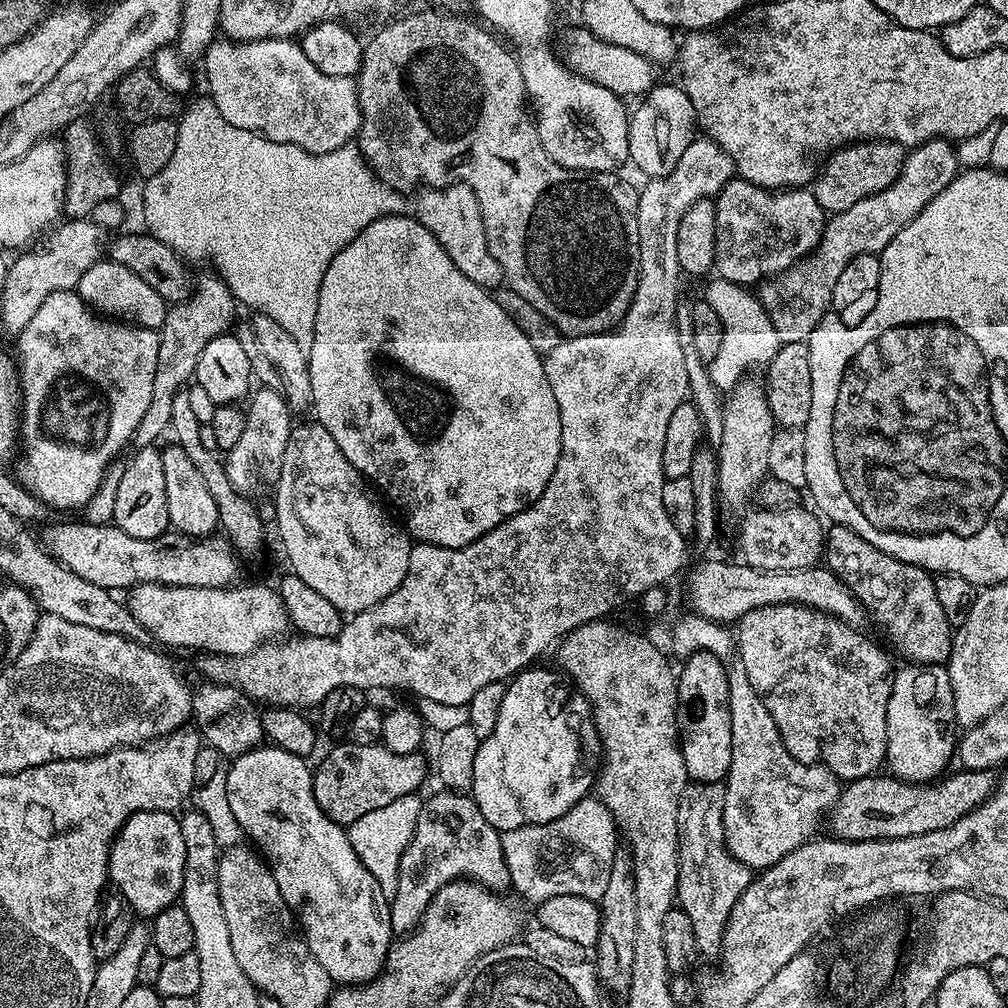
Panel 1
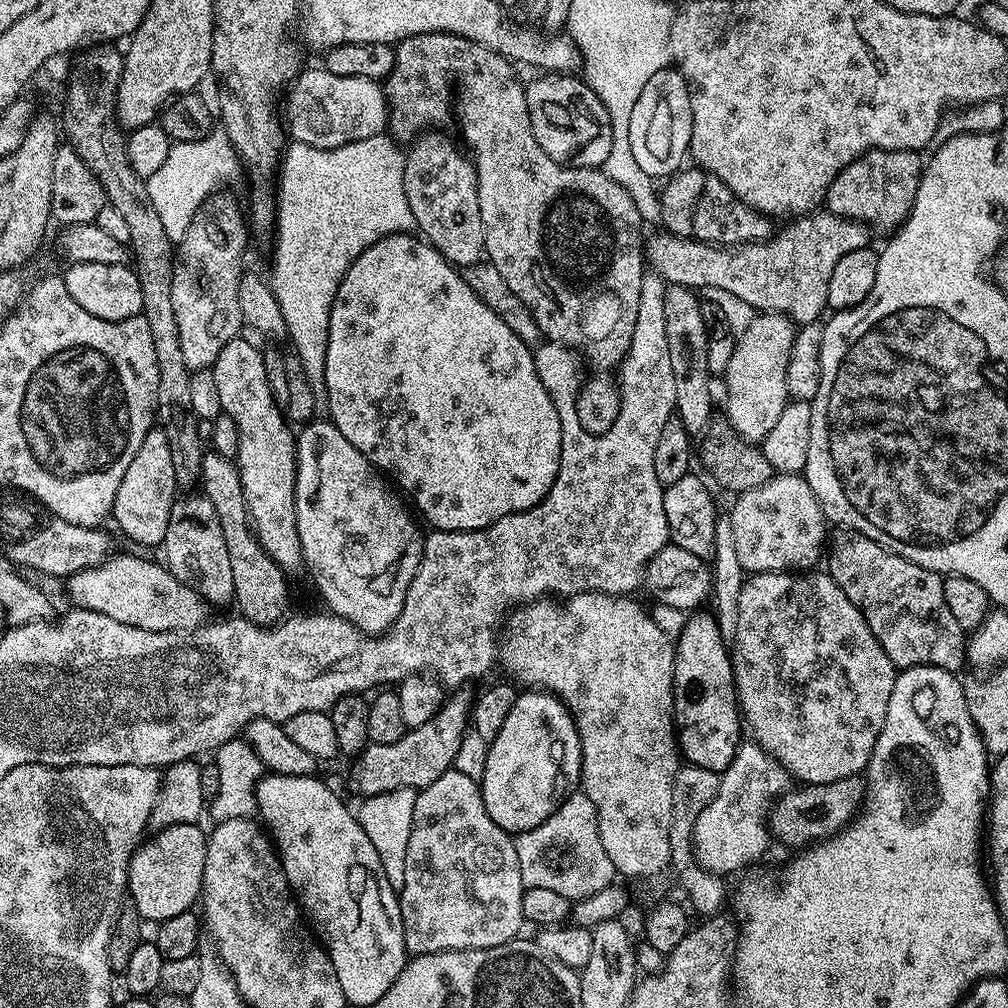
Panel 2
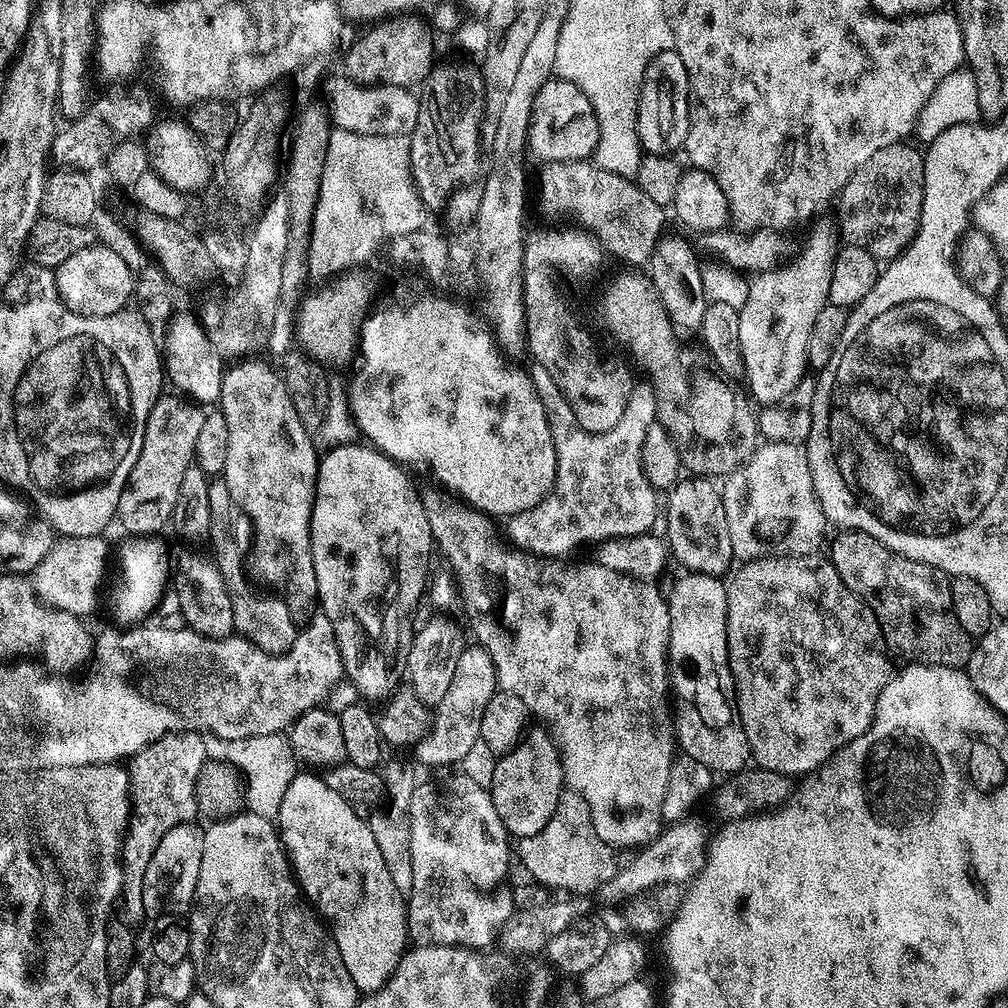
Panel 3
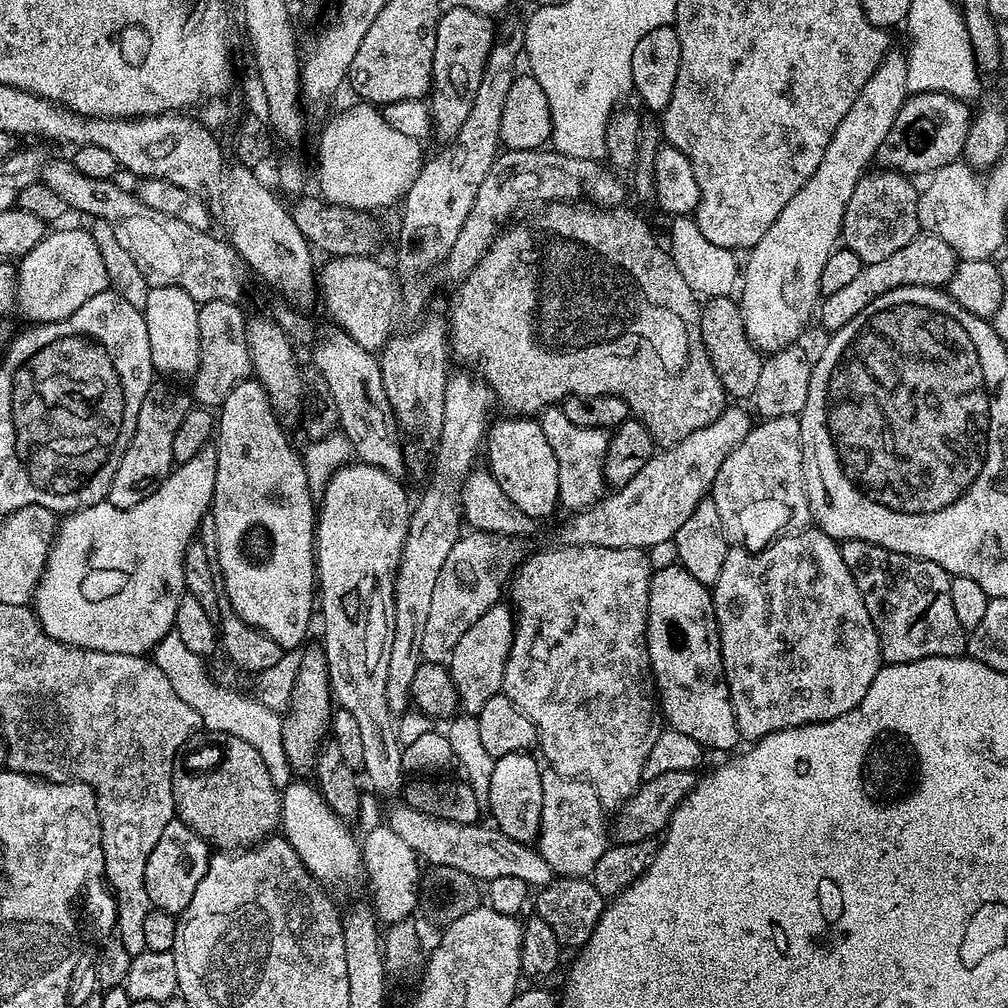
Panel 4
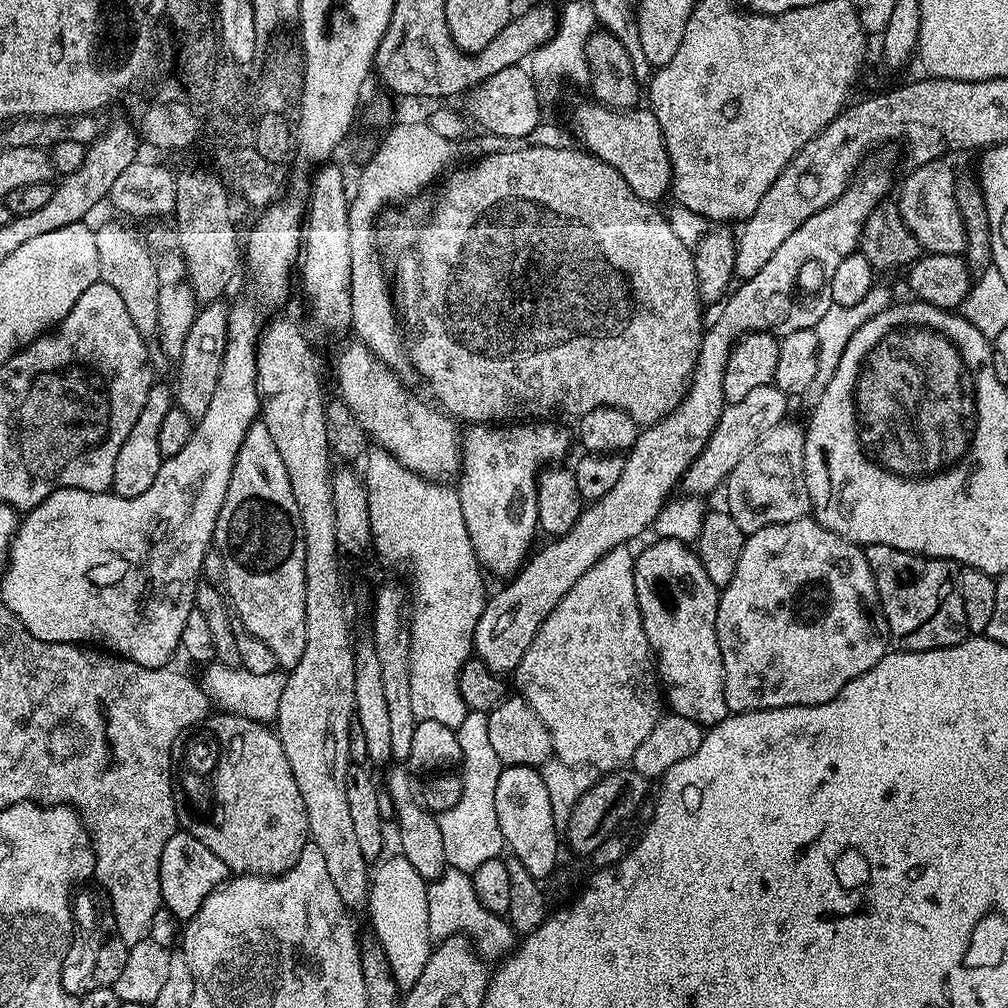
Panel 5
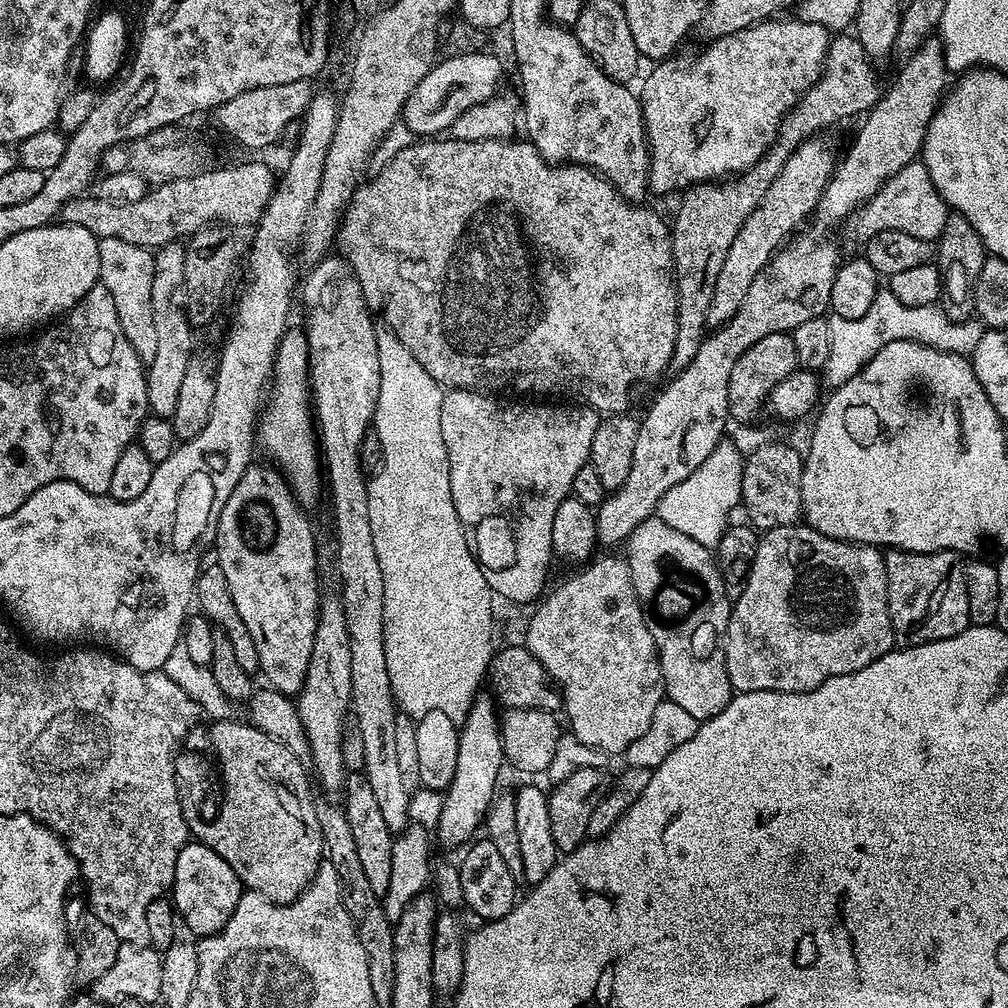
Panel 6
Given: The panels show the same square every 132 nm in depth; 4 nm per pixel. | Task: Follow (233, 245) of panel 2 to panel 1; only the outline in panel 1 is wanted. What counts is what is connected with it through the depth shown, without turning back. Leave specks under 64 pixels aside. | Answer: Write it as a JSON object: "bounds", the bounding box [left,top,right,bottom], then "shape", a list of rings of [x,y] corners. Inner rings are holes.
{"bounds":[133,274,238,447],"shape":[[[211,274],[197,279],[192,295],[181,304],[173,305],[160,329],[158,369],[155,371],[154,394],[150,407],[138,424],[133,436],[137,447],[151,447],[171,427],[170,413],[177,393],[185,389],[196,375],[198,358],[208,342],[225,335],[236,316],[238,302],[223,277]]]}

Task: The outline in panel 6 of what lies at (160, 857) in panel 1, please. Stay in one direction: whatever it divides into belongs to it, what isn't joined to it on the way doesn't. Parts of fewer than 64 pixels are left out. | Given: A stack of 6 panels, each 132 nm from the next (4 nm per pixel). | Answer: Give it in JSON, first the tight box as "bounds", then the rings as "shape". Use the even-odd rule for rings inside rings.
{"bounds":[170,842,242,938],"shape":[[[189,842],[178,854],[178,862],[174,865],[174,878],[170,889],[170,899],[176,909],[179,923],[190,926],[198,938],[215,936],[230,922],[230,914],[234,914],[234,906],[238,906],[242,895],[242,885],[238,874],[230,870],[230,865],[226,863],[226,858],[218,858],[210,846],[199,842]]]}

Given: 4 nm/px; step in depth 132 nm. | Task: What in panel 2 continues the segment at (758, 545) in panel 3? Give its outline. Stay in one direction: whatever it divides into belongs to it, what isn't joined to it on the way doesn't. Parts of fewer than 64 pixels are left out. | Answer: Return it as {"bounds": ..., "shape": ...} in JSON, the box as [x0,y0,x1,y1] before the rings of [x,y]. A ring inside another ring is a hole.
{"bounds":[730,474,826,573],"shape":[[[774,474],[766,483],[759,484],[739,493],[735,497],[730,519],[734,526],[734,550],[738,550],[738,562],[742,562],[745,573],[786,572],[789,570],[808,570],[821,563],[826,552],[826,517],[820,508],[814,490],[800,474]]]}

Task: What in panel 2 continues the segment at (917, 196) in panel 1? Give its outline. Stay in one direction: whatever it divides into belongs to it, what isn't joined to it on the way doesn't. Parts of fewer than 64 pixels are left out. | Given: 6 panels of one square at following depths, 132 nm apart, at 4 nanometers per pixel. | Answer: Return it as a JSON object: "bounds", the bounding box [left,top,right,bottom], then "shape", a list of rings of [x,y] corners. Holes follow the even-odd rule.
{"bounds":[646,210,870,326],"shape":[[[817,210],[793,219],[789,228],[784,228],[775,233],[771,240],[762,240],[754,244],[741,244],[739,246],[717,246],[715,244],[705,244],[702,240],[692,239],[686,236],[675,236],[674,233],[667,230],[659,230],[652,237],[646,240],[646,260],[650,265],[651,271],[657,276],[664,277],[668,284],[682,284],[685,288],[693,290],[703,290],[706,287],[718,287],[726,290],[727,293],[734,294],[737,298],[742,298],[744,302],[748,302],[757,313],[777,312],[780,316],[786,316],[793,324],[799,326],[801,324],[815,324],[825,315],[828,308],[828,295],[830,294],[830,277],[834,274],[834,266],[844,255],[850,254],[850,250],[858,250],[859,248],[869,247],[870,229],[867,224],[860,224],[857,220],[847,220],[845,216],[835,216],[834,213],[827,210]]]}

